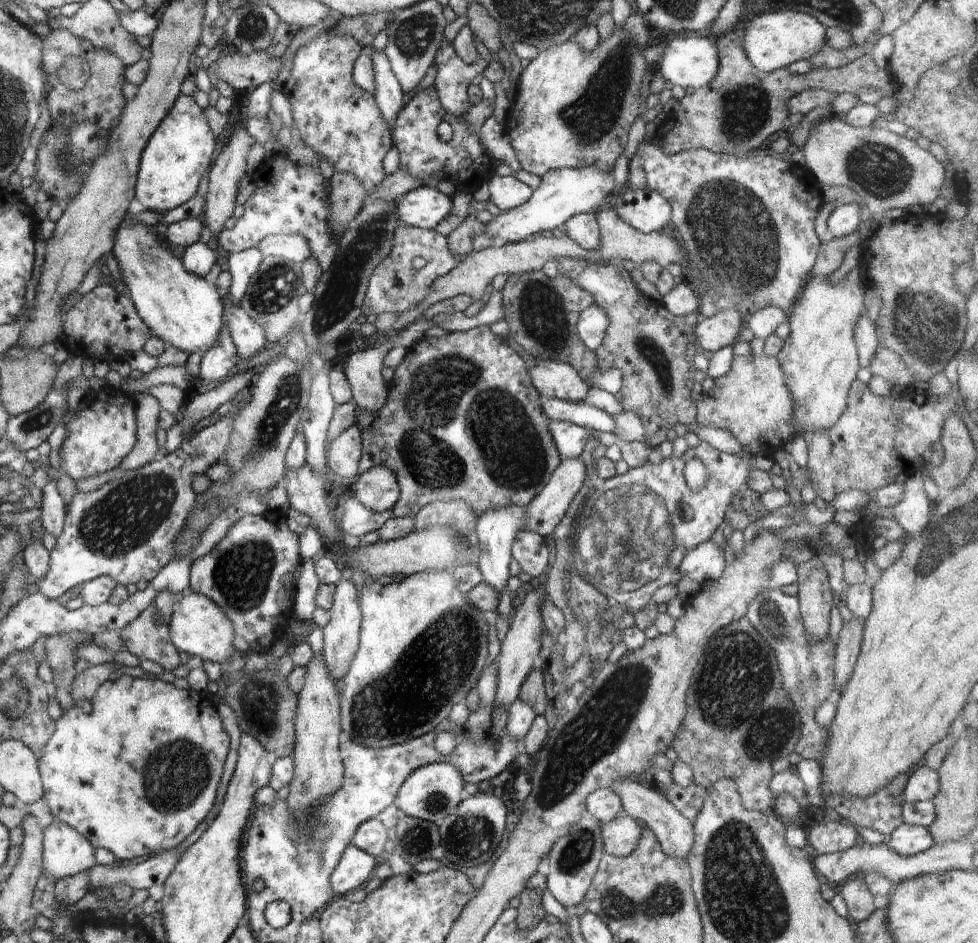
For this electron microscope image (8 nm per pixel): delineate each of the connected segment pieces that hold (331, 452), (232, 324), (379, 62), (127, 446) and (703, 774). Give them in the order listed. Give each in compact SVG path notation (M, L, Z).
M355 424L328 444L327 466L332 474L348 479L358 475L363 448L361 436L362 430Z
M240 306L226 307L227 328L237 349L238 357L246 360L266 347L264 330L251 320Z
M383 51L372 54L372 63L374 72L374 102L376 102L384 122L392 128L396 116L405 106L404 93Z
M109 384L99 390L90 390L82 400L76 418L66 424L66 436L60 448L60 472L70 476L74 482L81 478L94 476L119 467L138 443L138 416L134 395L125 393L120 387Z
M742 616L740 620L734 620L720 628L719 632L714 632L714 636L708 640L708 648L699 660L694 670L694 678L698 678L698 684L688 684L687 714L669 748L676 751L678 758L684 761L682 765L693 773L697 786L707 790L719 779L731 779L738 788L743 808L770 813L774 800L769 788L775 775L772 764L795 752L802 727L798 712L784 688L776 652L770 650L770 646L758 636L758 632L745 616Z

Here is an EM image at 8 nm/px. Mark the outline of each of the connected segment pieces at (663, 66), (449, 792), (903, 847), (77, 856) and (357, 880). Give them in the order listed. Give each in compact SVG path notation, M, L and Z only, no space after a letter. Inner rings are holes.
M683 32L674 33L675 37L667 44L663 56L657 63L657 71L662 74L666 83L673 87L681 86L682 88L691 91L698 90L702 86L708 86L716 72L718 72L718 50L716 50L716 45L714 40L708 35L696 36L694 34L688 34L684 36Z
M450 762L431 763L418 768L412 772L412 775L408 776L407 780L404 780L393 804L399 809L401 815L421 819L439 826L442 820L456 812L458 806L463 802L462 791L465 784L458 768Z
M907 823L900 824L888 840L889 842L886 843L888 848L902 856L914 856L914 854L925 852L935 844L928 829L921 825Z
M53 820L44 830L42 876L48 874L58 882L86 872L94 864L94 846L71 825Z
M350 844L330 878L335 897L347 897L352 890L364 887L378 862L372 854Z

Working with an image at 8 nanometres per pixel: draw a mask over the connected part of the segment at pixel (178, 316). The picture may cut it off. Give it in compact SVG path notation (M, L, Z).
M127 218L116 229L114 250L122 282L126 285L137 314L162 342L180 352L208 352L220 342L224 302L219 289L184 269L182 259L176 258L171 244L160 242L156 227L145 226Z

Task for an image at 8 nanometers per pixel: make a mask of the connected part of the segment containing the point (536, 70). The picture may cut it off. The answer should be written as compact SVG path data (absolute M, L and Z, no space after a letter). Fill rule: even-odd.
M634 8L628 20L620 28L615 26L610 38L601 40L592 52L584 52L572 39L540 50L521 72L518 98L508 109L504 123L522 170L539 177L562 168L613 170L616 160L623 154L630 126L640 112L640 82L648 68L644 50L649 47L651 29L646 18Z

